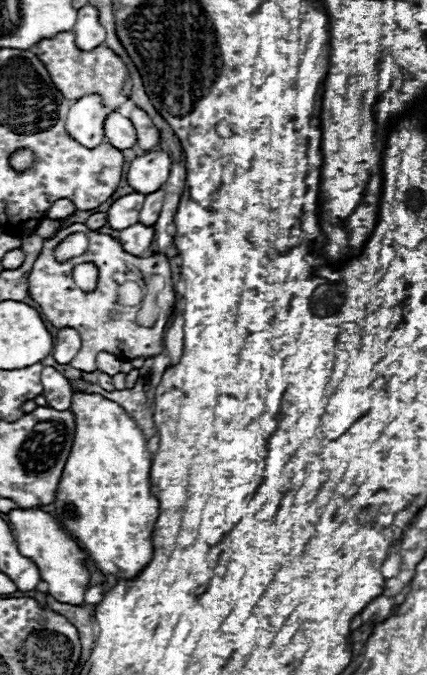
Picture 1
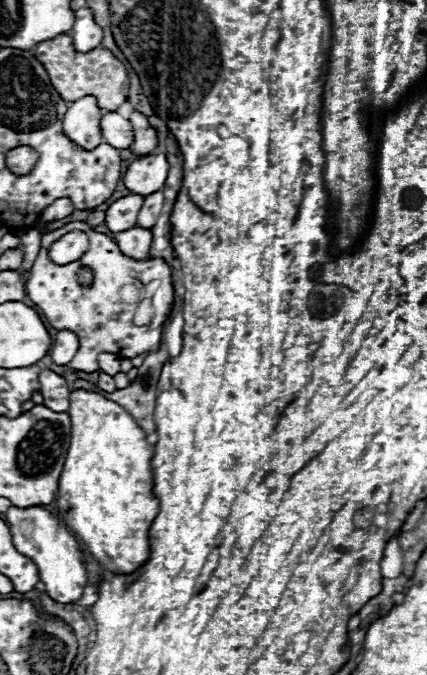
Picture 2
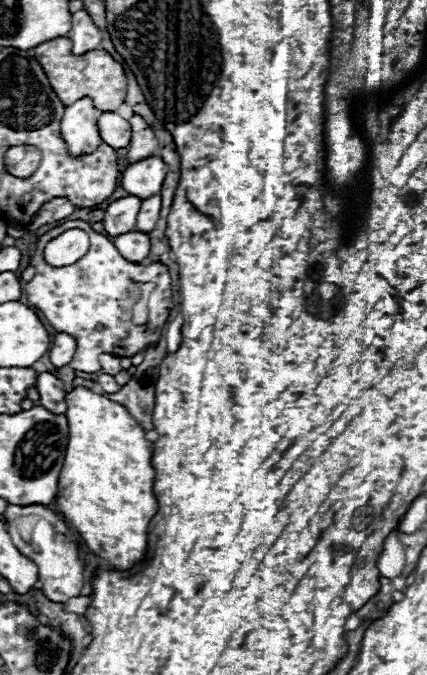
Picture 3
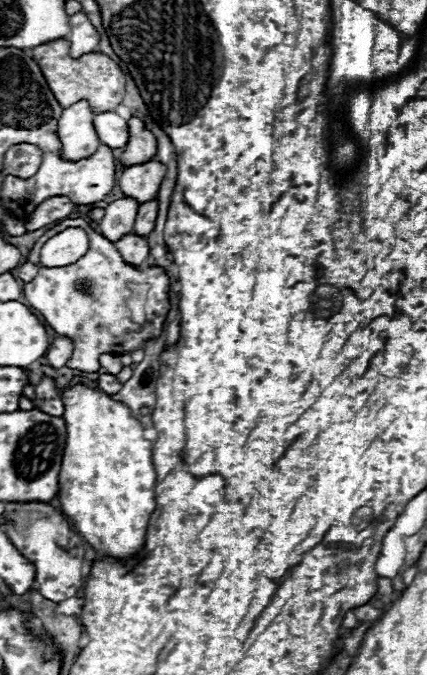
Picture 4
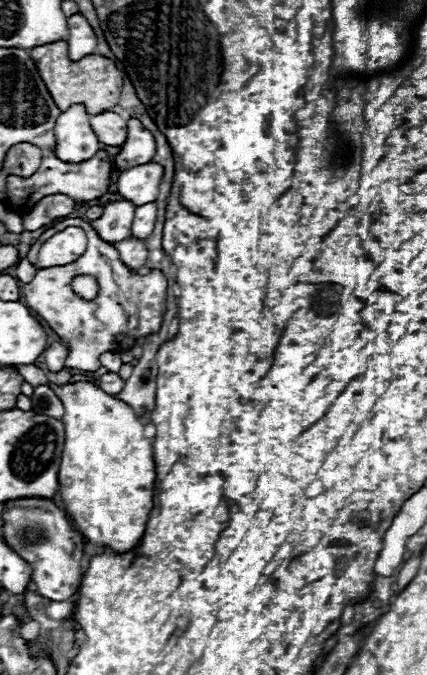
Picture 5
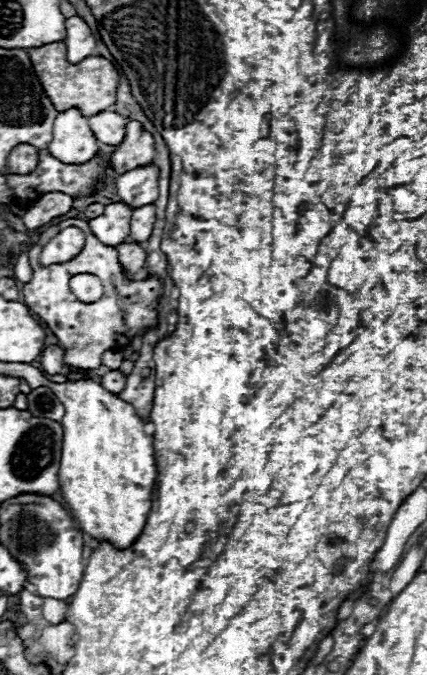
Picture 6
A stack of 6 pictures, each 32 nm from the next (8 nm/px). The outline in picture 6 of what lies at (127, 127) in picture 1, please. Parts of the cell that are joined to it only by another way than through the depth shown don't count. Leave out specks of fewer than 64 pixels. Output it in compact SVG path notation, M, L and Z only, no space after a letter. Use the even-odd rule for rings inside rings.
M104 110L104 112L88 118L88 124L90 124L94 136L100 142L110 144L110 146L122 144L124 134L126 134L126 122L128 122L126 118L122 118L116 112L108 112L108 110Z

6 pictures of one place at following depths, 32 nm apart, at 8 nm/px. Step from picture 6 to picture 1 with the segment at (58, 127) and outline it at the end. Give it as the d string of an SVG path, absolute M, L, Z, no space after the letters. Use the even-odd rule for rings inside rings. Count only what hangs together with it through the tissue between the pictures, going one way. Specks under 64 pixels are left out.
M88 94L76 100L66 116L68 134L86 148L98 146L104 136L104 120L110 114L110 108L102 104L102 96Z

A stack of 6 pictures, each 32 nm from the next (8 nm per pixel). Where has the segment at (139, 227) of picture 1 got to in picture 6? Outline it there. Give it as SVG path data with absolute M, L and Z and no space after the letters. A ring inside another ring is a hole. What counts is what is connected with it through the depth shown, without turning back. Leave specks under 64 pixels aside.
M122 242L116 246L116 250L118 260L122 262L122 266L126 266L126 270L130 270L130 278L134 278L136 272L146 264L146 252L138 242Z

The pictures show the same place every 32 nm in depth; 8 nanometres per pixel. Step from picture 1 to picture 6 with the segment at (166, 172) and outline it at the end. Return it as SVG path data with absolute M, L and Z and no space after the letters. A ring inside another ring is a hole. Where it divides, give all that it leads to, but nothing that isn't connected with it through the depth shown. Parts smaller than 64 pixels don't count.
M156 164L138 166L118 176L116 192L128 206L146 206L158 198L158 176L160 168Z

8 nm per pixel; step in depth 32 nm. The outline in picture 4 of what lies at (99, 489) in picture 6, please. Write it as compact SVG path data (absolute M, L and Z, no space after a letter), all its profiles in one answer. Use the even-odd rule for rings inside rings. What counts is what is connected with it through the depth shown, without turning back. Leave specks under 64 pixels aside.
M84 384L62 390L62 400L66 402L66 448L60 468L60 490L58 502L62 514L72 522L72 528L100 554L112 556L116 560L138 558L146 542L146 528L150 516L156 508L154 486L150 486L152 464L152 442L144 438L142 424L132 416L130 408L122 402L112 400L104 392L96 392Z

